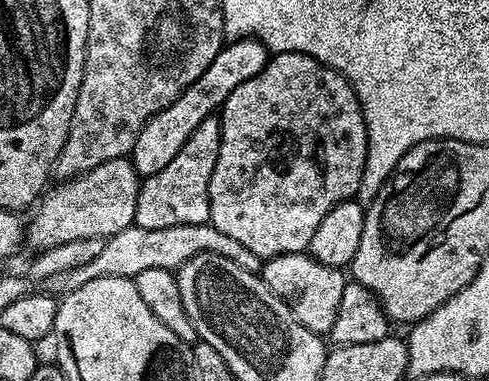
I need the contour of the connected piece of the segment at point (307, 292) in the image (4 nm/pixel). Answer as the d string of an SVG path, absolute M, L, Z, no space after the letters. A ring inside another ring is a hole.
M292 252L268 257L262 263L259 275L267 287L284 302L287 310L291 310L293 319L312 332L332 333L335 314L339 314L339 302L343 299L347 283L346 273L342 269L323 266L323 262L305 252Z

